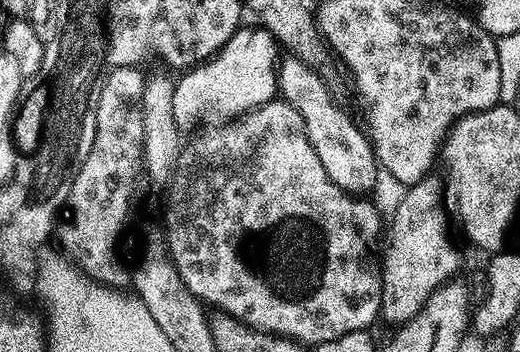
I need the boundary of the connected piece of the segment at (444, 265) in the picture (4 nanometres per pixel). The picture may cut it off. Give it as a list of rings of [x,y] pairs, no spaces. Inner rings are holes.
[[[428,175],[422,177],[418,183],[410,186],[407,193],[399,201],[395,209],[395,218],[390,218],[389,228],[385,233],[385,248],[381,253],[383,266],[383,294],[379,308],[382,320],[387,320],[392,327],[400,327],[414,319],[419,311],[425,307],[430,299],[442,285],[448,284],[451,277],[459,269],[459,253],[455,250],[453,242],[447,238],[447,221],[449,214],[441,204],[441,181],[438,176]]]

